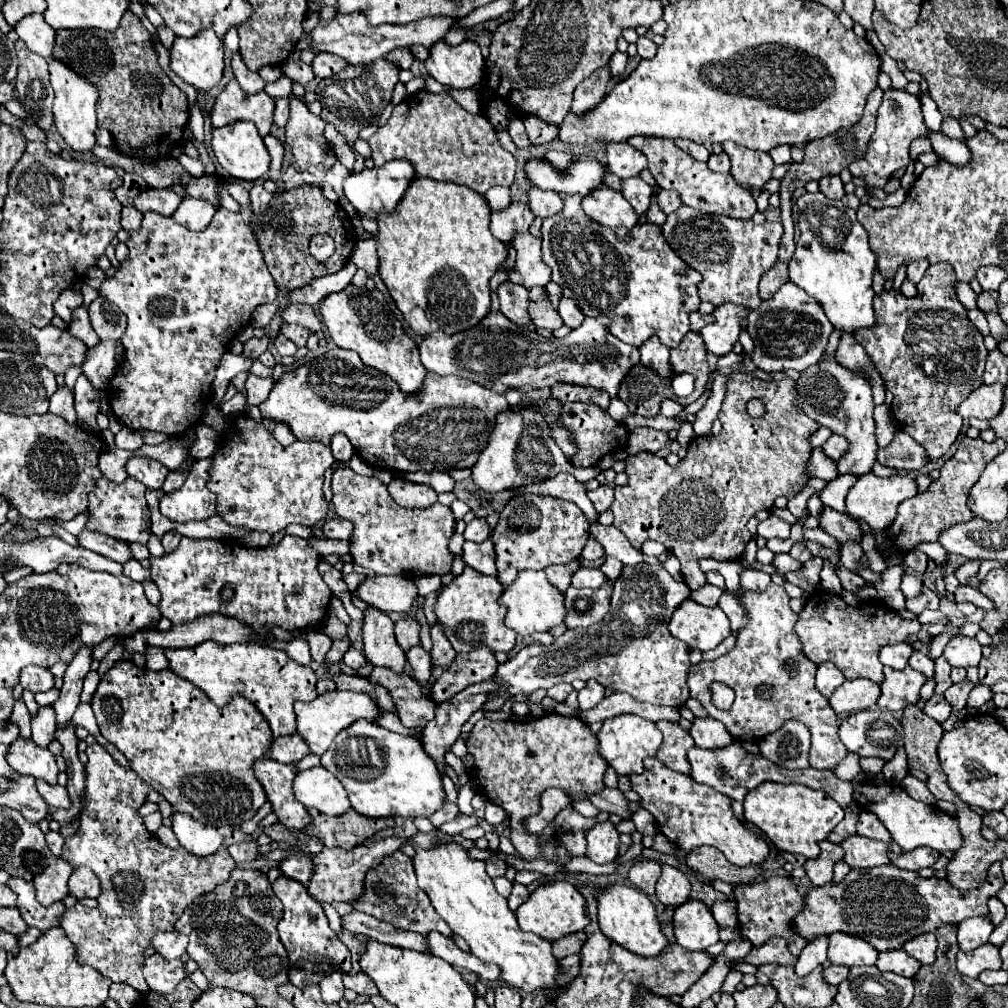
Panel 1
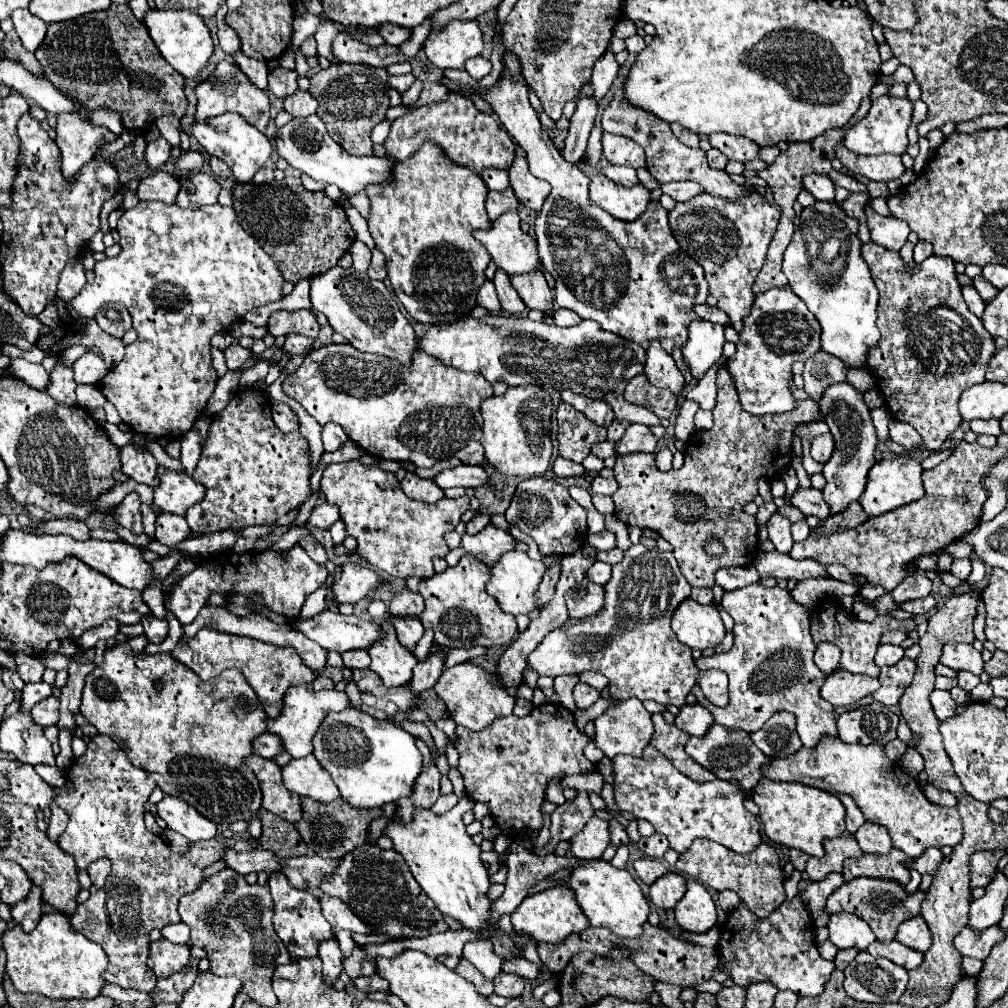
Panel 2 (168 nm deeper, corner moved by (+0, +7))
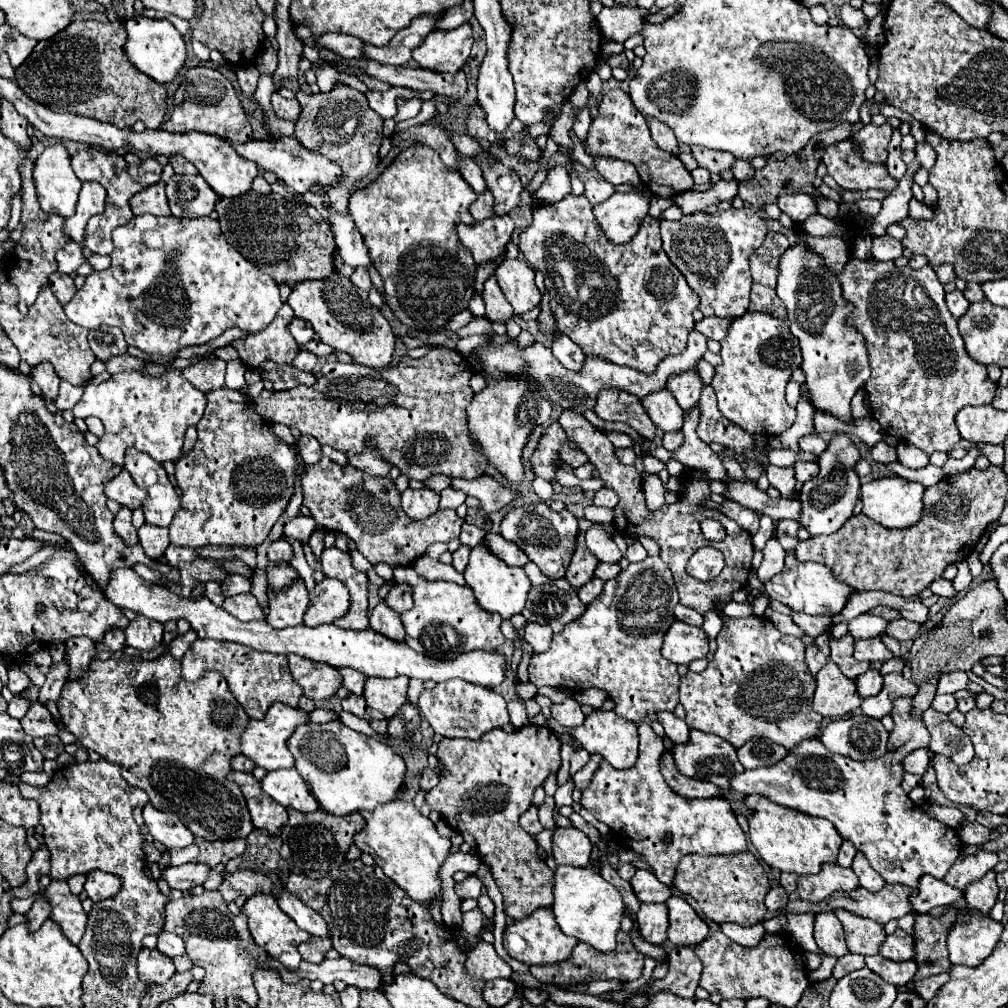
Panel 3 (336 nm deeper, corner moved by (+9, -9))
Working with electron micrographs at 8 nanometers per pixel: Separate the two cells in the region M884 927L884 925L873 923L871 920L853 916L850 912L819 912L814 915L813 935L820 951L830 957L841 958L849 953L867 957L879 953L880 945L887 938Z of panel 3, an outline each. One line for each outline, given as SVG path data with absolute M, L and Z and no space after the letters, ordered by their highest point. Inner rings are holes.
M837 911L837 918L845 931L845 944L850 954L867 957L879 953L880 945L887 938L884 925L861 919L845 911Z
M835 912L815 913L813 935L818 948L830 957L841 958L849 954L845 944L845 931Z

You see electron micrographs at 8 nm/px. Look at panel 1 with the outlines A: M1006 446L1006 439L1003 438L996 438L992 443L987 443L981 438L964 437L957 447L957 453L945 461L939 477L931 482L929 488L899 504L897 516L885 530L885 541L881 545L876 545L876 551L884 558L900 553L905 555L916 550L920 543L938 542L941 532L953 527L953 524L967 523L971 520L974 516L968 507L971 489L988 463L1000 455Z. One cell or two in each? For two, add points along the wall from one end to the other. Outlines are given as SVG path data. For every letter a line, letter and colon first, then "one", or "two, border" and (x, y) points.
A: one

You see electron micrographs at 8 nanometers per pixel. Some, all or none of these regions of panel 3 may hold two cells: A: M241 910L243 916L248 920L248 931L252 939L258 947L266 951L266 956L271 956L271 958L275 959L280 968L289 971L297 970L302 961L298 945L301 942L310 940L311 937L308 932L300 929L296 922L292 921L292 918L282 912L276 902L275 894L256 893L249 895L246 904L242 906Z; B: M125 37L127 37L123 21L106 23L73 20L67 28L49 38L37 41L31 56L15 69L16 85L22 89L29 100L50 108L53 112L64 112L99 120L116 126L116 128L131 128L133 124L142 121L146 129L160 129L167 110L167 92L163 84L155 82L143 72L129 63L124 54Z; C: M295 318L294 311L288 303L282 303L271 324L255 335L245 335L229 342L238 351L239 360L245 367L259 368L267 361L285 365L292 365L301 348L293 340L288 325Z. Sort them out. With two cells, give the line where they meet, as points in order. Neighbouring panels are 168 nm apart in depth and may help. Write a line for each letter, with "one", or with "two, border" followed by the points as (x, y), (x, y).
A: one
B: one
C: one

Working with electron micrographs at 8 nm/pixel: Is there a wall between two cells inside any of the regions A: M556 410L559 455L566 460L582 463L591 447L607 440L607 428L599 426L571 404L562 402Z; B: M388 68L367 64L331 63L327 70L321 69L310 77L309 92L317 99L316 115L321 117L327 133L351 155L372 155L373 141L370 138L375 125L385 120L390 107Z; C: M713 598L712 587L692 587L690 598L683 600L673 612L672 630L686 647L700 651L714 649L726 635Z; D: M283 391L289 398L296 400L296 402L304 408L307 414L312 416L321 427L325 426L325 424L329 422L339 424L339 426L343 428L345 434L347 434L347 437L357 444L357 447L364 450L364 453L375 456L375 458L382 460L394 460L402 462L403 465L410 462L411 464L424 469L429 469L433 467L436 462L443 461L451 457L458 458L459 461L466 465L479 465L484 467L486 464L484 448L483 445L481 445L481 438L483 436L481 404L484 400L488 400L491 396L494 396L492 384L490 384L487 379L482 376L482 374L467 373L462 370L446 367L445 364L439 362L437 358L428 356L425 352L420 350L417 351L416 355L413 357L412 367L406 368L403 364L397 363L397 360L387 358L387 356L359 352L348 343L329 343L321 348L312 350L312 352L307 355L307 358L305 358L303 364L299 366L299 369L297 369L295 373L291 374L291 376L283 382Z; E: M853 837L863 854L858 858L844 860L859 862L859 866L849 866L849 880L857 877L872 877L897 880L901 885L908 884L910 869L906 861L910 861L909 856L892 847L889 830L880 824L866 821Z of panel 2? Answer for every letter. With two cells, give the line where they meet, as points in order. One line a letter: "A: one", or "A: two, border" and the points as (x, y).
A: one
B: one
C: two, border (690, 596), (699, 603), (713, 604)
D: one
E: two, border (892, 847), (886, 853), (863, 853)

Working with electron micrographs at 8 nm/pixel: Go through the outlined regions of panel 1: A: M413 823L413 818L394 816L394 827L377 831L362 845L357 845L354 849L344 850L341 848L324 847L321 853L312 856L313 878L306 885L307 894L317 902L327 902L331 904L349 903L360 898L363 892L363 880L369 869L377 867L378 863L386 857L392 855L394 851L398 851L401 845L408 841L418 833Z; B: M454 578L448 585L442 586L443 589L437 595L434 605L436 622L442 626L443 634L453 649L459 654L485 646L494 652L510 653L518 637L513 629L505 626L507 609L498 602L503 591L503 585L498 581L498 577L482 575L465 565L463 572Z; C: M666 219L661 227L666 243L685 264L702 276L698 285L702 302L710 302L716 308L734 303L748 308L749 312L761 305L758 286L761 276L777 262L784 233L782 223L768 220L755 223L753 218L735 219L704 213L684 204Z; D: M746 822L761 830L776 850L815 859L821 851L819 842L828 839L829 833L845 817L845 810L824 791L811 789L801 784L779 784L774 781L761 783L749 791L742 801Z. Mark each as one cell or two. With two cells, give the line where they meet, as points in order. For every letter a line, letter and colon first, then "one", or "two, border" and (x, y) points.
A: one
B: one
C: one
D: one

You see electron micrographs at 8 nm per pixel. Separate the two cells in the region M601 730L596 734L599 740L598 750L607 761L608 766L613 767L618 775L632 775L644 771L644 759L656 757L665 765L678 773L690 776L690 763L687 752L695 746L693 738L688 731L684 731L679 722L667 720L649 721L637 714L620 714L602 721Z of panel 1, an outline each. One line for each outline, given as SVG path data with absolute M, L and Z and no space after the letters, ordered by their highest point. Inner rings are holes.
M632 713L620 714L602 722L603 725L596 737L599 740L599 753L605 758L608 766L613 767L618 775L622 776L642 773L644 759L656 757L657 750L662 743L662 733L656 723Z
M662 720L657 721L656 725L662 733L662 743L656 758L672 771L690 776L687 752L695 746L693 738L679 726L679 722Z

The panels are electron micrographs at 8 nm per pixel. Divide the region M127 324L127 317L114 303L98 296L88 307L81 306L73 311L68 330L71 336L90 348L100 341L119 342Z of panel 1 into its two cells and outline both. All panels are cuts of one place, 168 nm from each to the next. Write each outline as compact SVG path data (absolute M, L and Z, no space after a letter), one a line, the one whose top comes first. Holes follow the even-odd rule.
M98 296L86 307L91 324L100 341L119 342L128 324L128 319L114 303Z
M81 306L73 311L68 326L70 335L79 339L86 347L96 347L96 344L100 342L97 333L92 327L86 307Z

